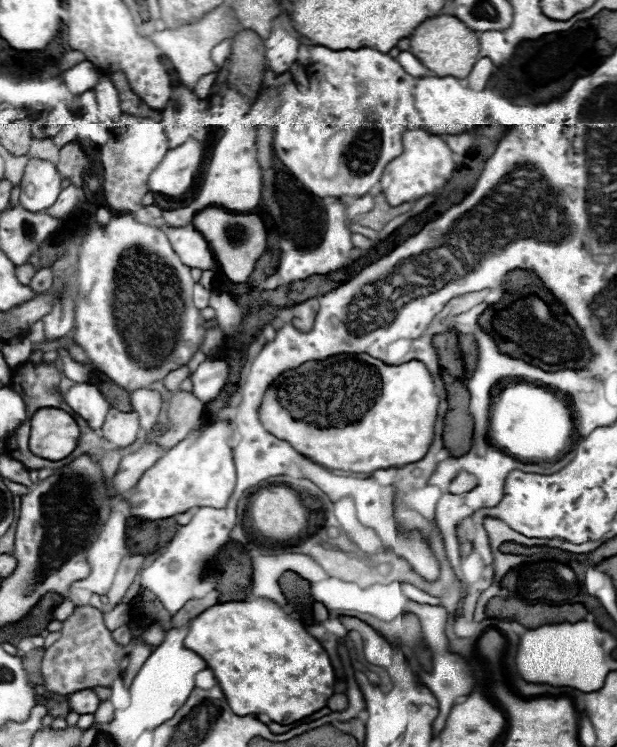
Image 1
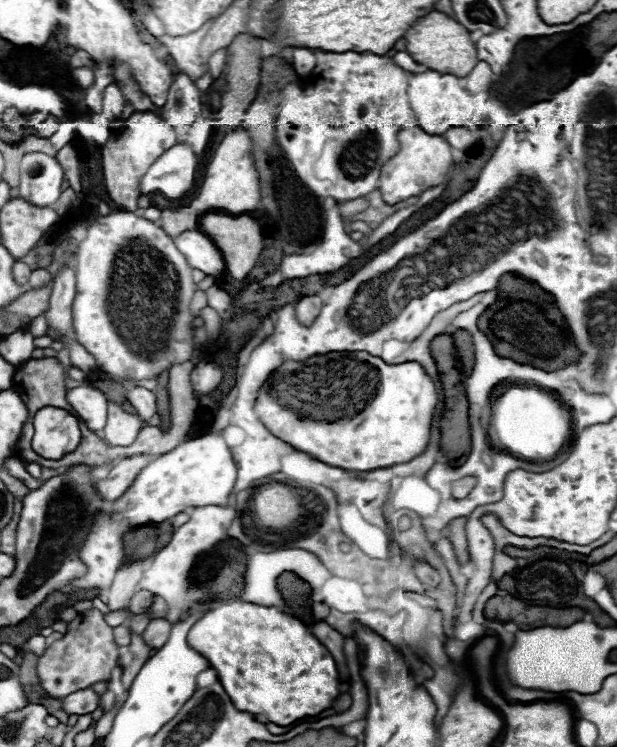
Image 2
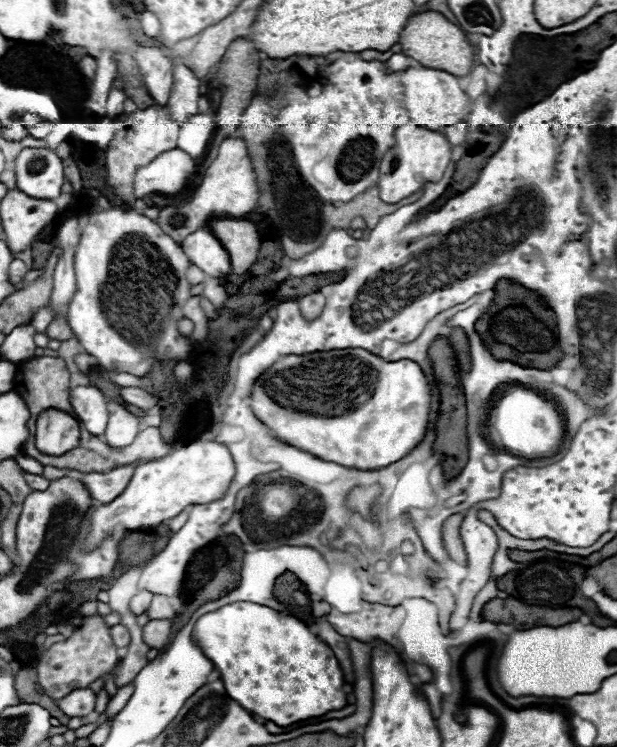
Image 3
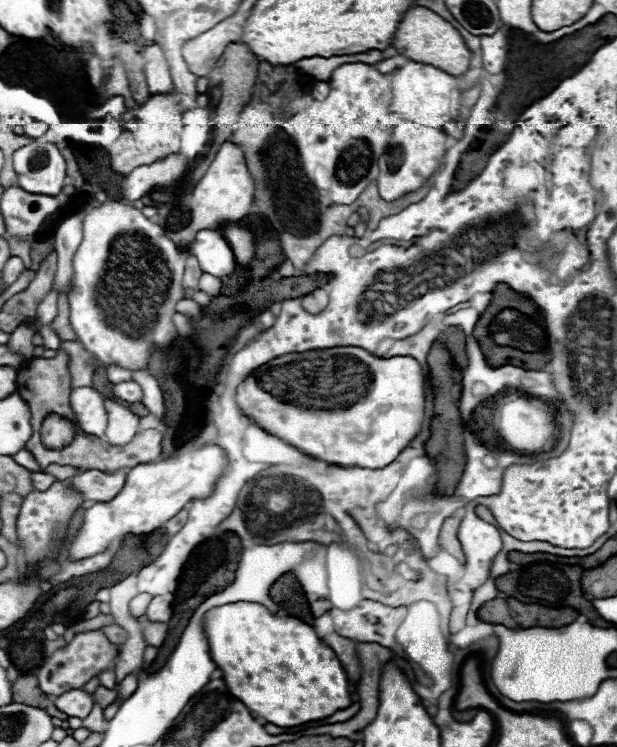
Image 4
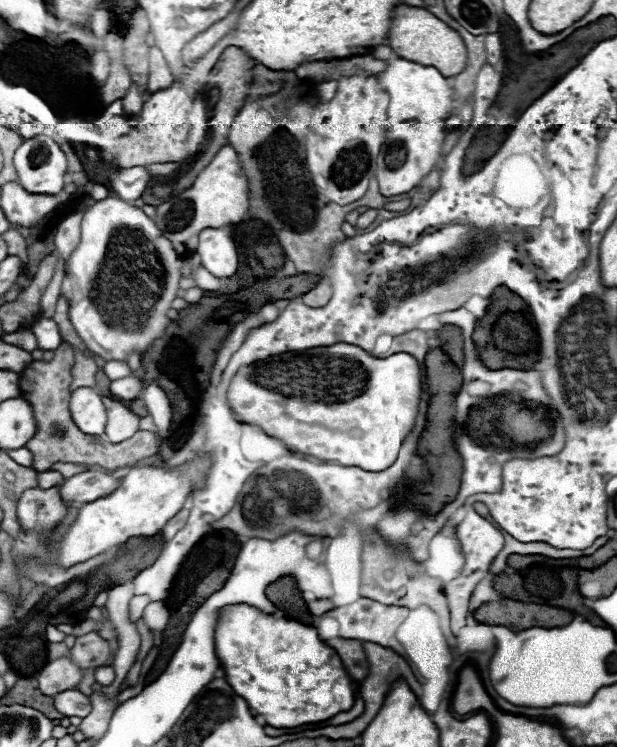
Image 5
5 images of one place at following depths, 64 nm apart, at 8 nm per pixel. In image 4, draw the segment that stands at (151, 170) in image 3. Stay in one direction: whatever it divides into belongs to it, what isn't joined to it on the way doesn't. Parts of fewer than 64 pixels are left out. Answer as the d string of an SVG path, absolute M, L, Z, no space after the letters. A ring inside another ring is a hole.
M172 154L154 164L138 166L120 182L122 198L126 202L134 202L134 200L140 200L152 188L174 186L184 176L186 166L188 166L188 160L182 154L178 156Z

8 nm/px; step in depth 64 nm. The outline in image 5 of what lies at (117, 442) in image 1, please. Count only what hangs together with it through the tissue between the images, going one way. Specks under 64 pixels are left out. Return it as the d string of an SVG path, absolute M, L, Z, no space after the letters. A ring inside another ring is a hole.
M102 396L102 402L106 406L106 414L108 414L108 422L106 422L106 438L110 442L122 442L130 436L134 436L138 432L138 424L140 424L140 416L136 416L134 412L130 412L124 404L120 404L118 400L112 400L108 396Z

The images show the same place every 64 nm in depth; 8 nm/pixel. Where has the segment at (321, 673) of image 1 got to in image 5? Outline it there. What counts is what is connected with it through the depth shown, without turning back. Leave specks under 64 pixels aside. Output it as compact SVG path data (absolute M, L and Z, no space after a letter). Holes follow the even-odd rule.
M248 604L230 606L220 612L220 620L216 624L216 656L226 670L226 682L232 690L242 696L256 714L264 716L266 724L272 728L296 728L302 724L324 722L354 706L350 674L346 672L340 656L320 640L312 626L286 618L276 620Z

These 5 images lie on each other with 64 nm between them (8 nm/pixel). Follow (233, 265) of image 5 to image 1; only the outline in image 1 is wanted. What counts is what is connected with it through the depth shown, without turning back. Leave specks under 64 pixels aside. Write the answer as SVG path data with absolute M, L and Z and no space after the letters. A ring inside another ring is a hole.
M190 224L190 226L184 226L184 228L166 228L166 226L162 226L162 230L166 232L172 248L176 250L176 254L180 256L180 260L182 260L186 266L190 266L190 268L200 268L200 270L216 270L216 268L218 268L218 262L216 262L216 258L214 258L214 252L210 250L206 238L204 238L192 224Z

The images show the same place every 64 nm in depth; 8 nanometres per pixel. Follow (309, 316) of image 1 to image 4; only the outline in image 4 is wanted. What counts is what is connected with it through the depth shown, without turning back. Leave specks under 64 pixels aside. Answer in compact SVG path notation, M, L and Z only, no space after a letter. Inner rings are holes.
M318 288L318 290L314 290L314 292L306 294L306 296L302 296L302 306L304 306L308 312L312 312L312 314L324 310L326 304L328 304L328 292L322 290L322 288Z

